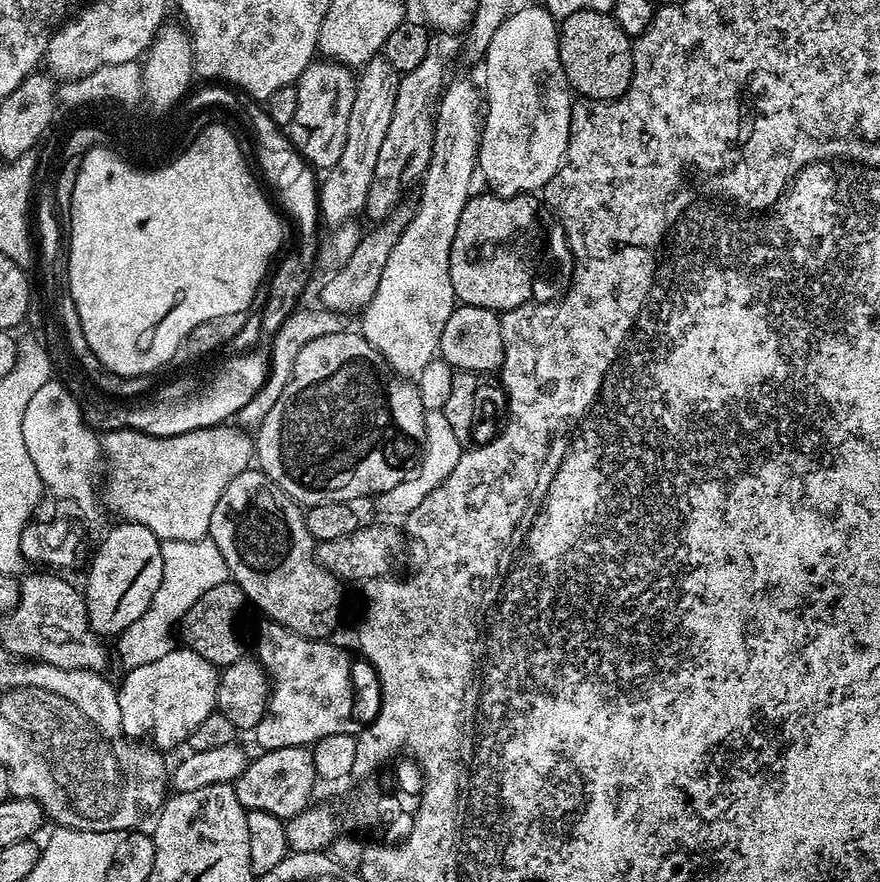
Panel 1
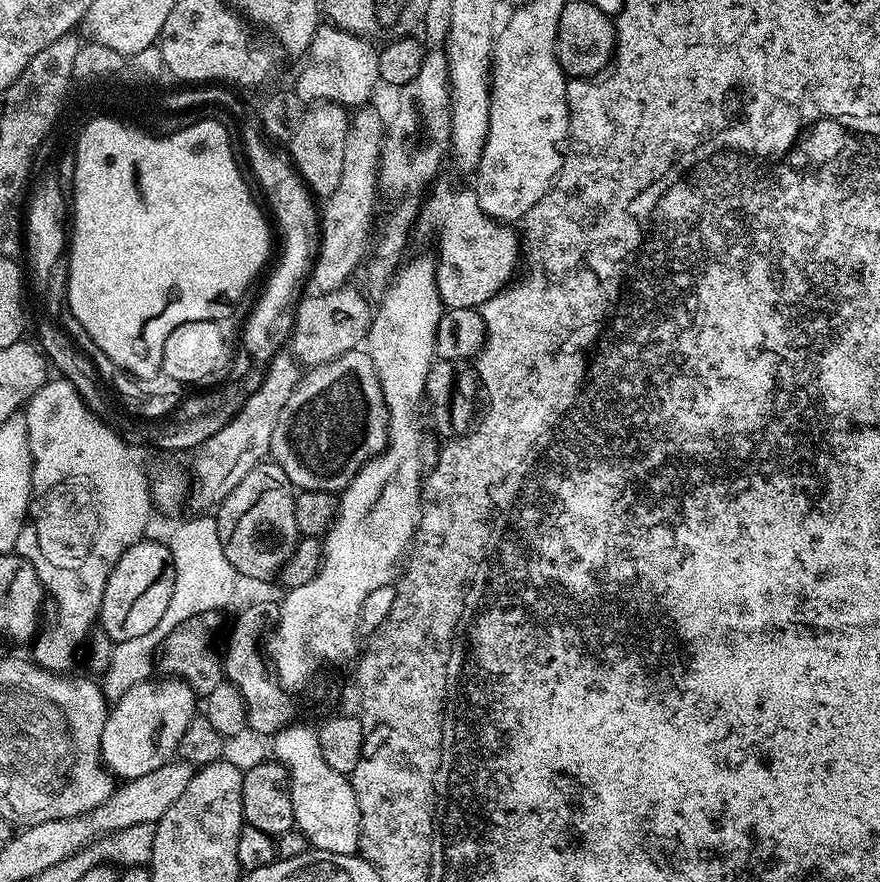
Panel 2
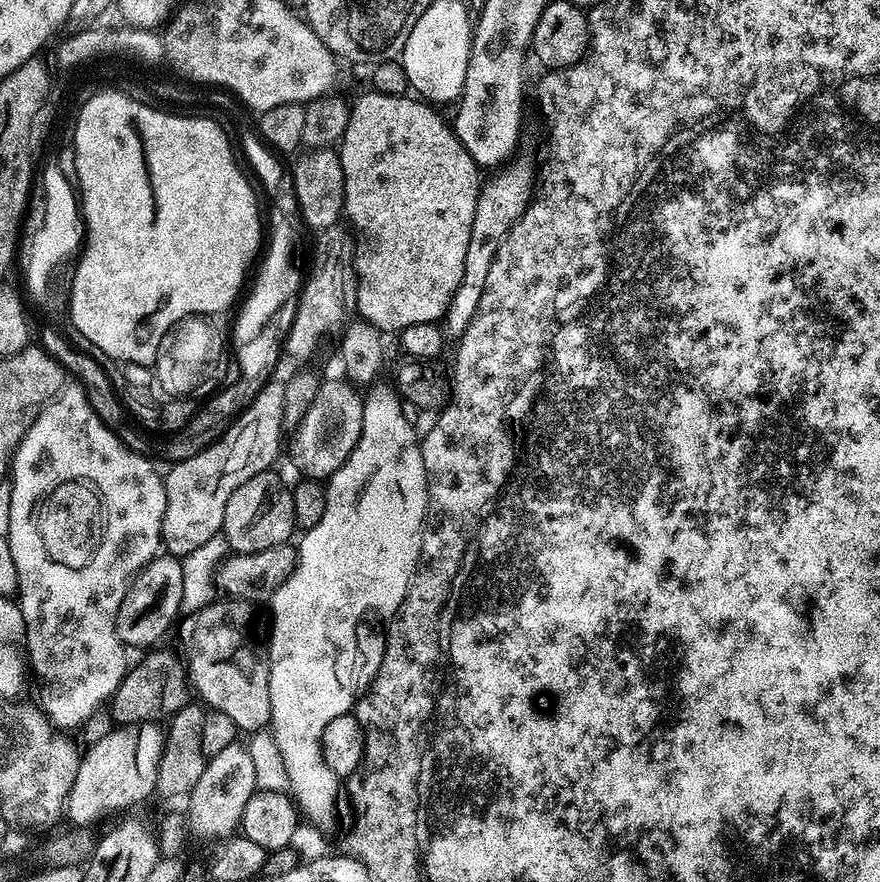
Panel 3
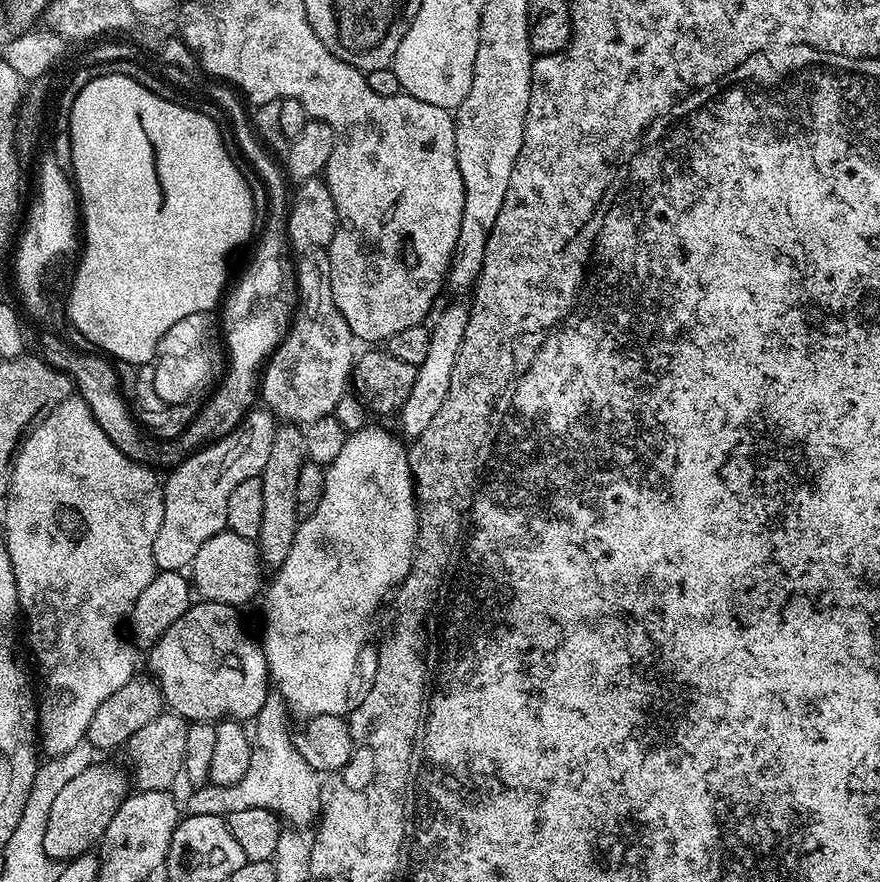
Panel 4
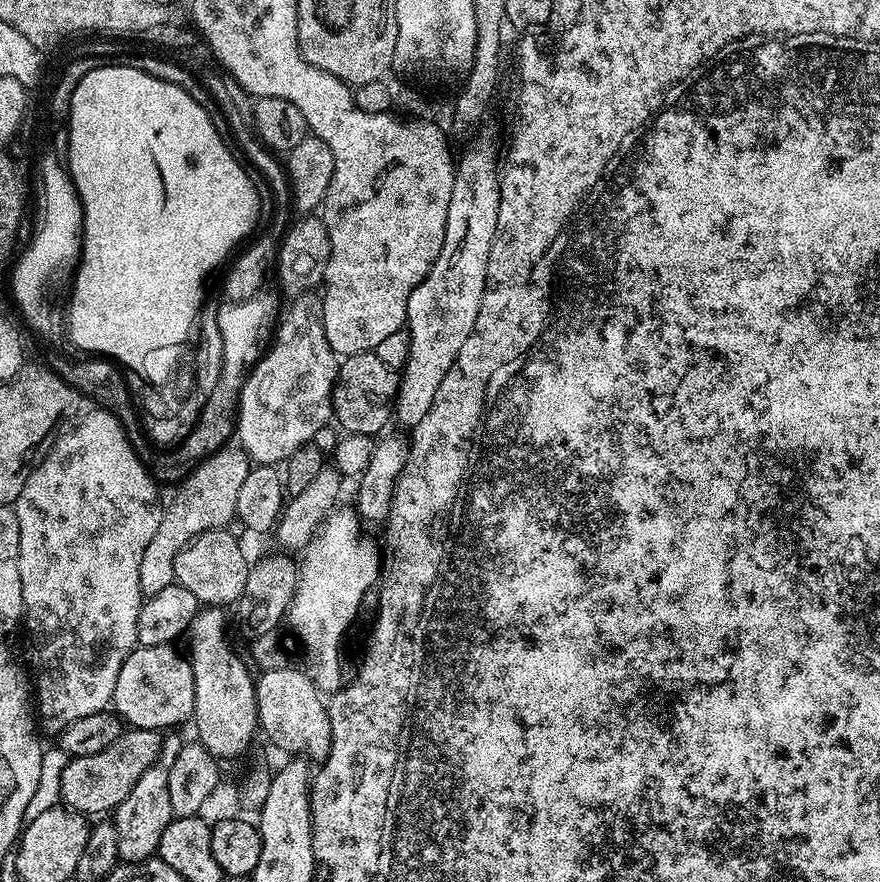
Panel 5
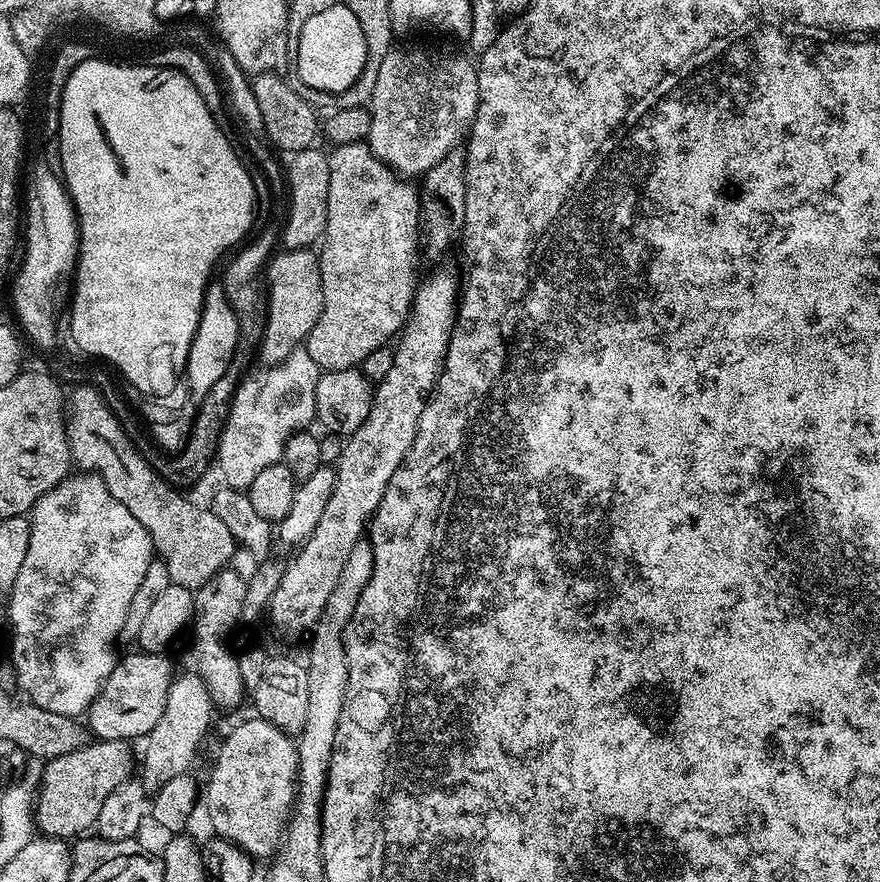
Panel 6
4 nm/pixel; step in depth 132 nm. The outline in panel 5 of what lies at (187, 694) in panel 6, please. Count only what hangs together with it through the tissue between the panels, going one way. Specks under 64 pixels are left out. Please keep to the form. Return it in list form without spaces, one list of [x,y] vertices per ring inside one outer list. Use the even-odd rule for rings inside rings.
[[[176,734],[163,737],[160,757],[157,758],[156,763],[150,766],[150,770],[146,770],[146,774],[142,774],[142,778],[138,778],[138,782],[134,782],[134,790],[130,790],[128,797],[114,810],[114,823],[118,830],[118,854],[121,861],[131,862],[155,857],[160,847],[162,830],[166,830],[166,826],[170,826],[170,822],[174,819],[170,810],[170,766],[174,766],[174,758],[182,747],[182,740],[172,735]]]

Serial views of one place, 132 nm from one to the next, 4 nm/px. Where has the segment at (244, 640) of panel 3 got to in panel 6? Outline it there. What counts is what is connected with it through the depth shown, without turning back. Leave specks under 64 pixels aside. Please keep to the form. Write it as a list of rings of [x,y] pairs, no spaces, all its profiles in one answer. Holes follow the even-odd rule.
[[[133,650],[125,660],[124,657],[117,659],[86,713],[86,727],[96,740],[135,742],[154,730],[158,718],[162,718],[162,710],[166,708],[166,694],[170,694],[174,679],[172,664],[166,657],[158,652]]]

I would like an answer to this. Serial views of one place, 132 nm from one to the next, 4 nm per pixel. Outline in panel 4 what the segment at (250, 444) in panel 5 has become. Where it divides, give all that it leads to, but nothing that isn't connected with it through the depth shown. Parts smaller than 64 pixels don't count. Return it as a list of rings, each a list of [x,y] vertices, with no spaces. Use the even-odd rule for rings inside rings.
[[[315,248],[313,252],[303,253],[299,257],[300,265],[294,268],[294,284],[300,287],[300,305],[296,308],[296,321],[285,331],[283,340],[276,346],[276,351],[268,357],[266,367],[262,372],[262,383],[258,392],[265,400],[267,411],[276,417],[277,421],[307,426],[318,422],[324,416],[335,413],[339,399],[349,391],[353,379],[353,365],[358,357],[358,341],[356,336],[346,326],[346,318],[338,310],[334,302],[334,294],[330,290],[330,262],[325,249]]]

